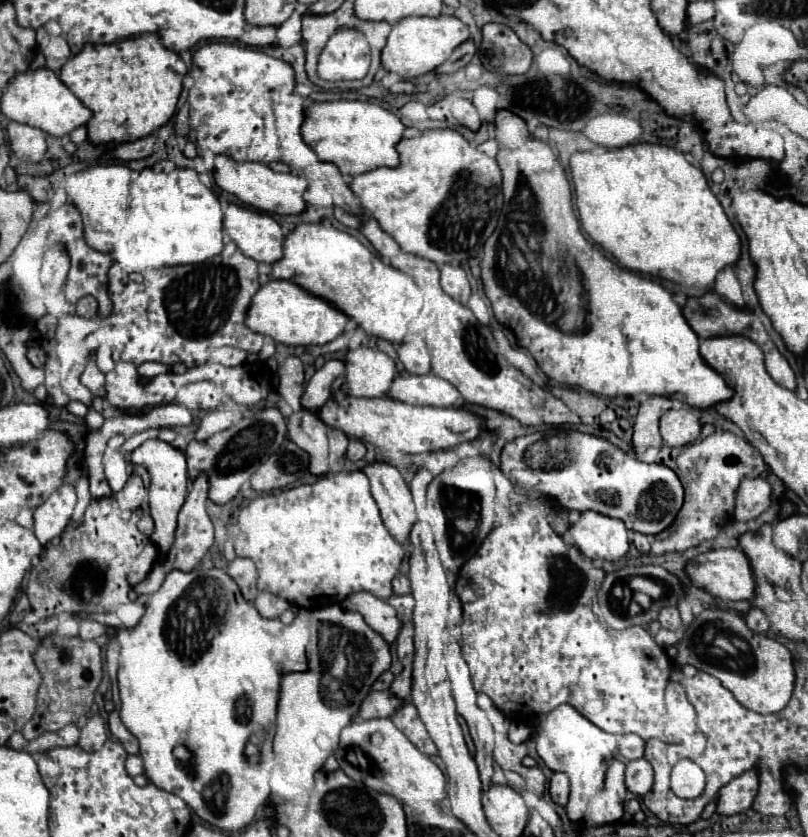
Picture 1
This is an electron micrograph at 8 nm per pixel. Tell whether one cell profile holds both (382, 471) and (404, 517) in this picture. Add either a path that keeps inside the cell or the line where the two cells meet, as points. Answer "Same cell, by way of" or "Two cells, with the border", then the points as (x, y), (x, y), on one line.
Same cell, by way of (400, 507)

